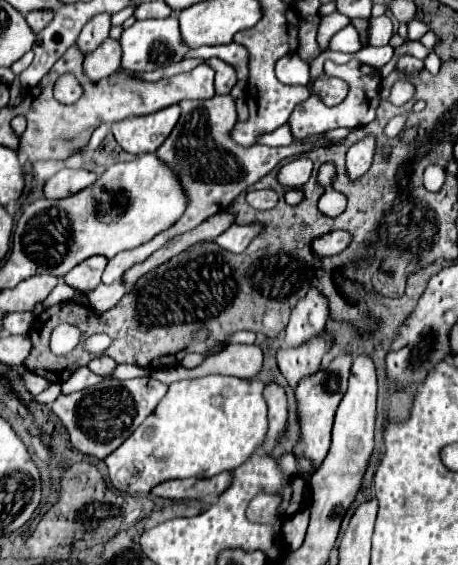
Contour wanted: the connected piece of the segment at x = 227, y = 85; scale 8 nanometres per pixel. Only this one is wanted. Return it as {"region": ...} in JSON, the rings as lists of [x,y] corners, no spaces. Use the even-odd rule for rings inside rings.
{"region":[[[213,57],[207,61],[207,65],[215,71],[215,93],[219,95],[227,95],[231,91],[231,87],[237,83],[237,75],[235,69],[231,65],[227,65],[225,61]]]}

